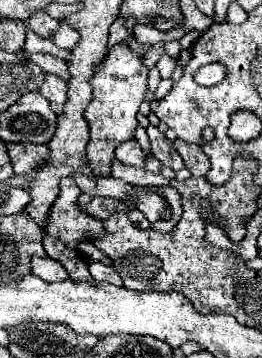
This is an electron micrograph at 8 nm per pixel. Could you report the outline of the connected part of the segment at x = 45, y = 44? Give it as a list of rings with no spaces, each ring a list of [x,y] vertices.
[[[32,31],[26,33],[26,43],[24,43],[24,51],[28,53],[50,53],[50,55],[58,55],[62,53],[62,57],[68,61],[70,59],[70,51],[66,49],[60,49],[58,45],[54,45],[50,39],[42,39],[42,37],[36,37]]]

